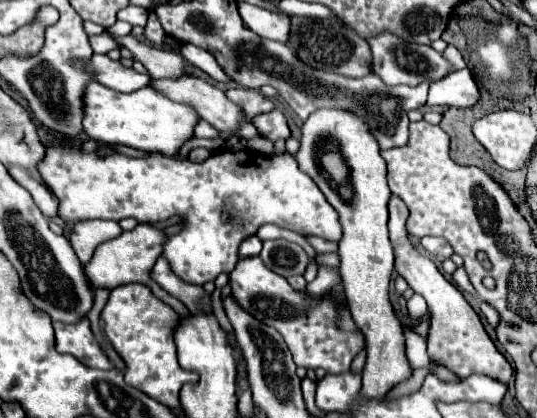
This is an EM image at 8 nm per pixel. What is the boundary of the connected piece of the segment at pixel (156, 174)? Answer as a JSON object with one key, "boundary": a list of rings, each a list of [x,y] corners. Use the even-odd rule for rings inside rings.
{"boundary":[[[59,144],[59,146],[51,146],[49,148],[51,152],[37,164],[37,170],[43,178],[43,182],[47,184],[47,188],[59,198],[59,218],[65,220],[69,224],[69,218],[73,220],[85,220],[85,218],[101,218],[101,220],[123,220],[123,218],[135,218],[137,222],[163,222],[163,220],[169,220],[171,216],[181,216],[181,222],[183,222],[183,230],[169,236],[165,242],[163,242],[163,258],[169,262],[171,270],[175,272],[177,278],[181,278],[183,282],[187,284],[205,284],[205,282],[213,282],[219,274],[229,274],[235,264],[237,264],[237,258],[239,258],[239,246],[241,242],[247,238],[247,236],[253,236],[257,234],[259,226],[263,224],[275,224],[275,226],[281,226],[281,228],[287,228],[287,230],[293,230],[293,232],[299,232],[299,234],[309,234],[309,236],[319,236],[319,238],[325,238],[325,240],[331,240],[331,242],[339,242],[341,236],[343,236],[343,230],[341,230],[341,222],[339,222],[339,216],[335,212],[335,208],[325,200],[325,196],[321,194],[321,190],[317,188],[317,184],[305,174],[299,170],[297,162],[289,156],[289,154],[279,154],[279,156],[263,156],[263,154],[257,154],[253,150],[239,150],[239,152],[233,152],[233,150],[223,150],[223,152],[213,152],[207,160],[203,162],[191,162],[189,158],[181,158],[179,154],[173,154],[173,156],[167,156],[167,154],[161,154],[161,152],[149,152],[147,156],[143,158],[129,158],[129,156],[121,156],[121,154],[109,154],[109,156],[99,156],[97,152],[83,152],[79,146],[73,146],[73,144]]]}

